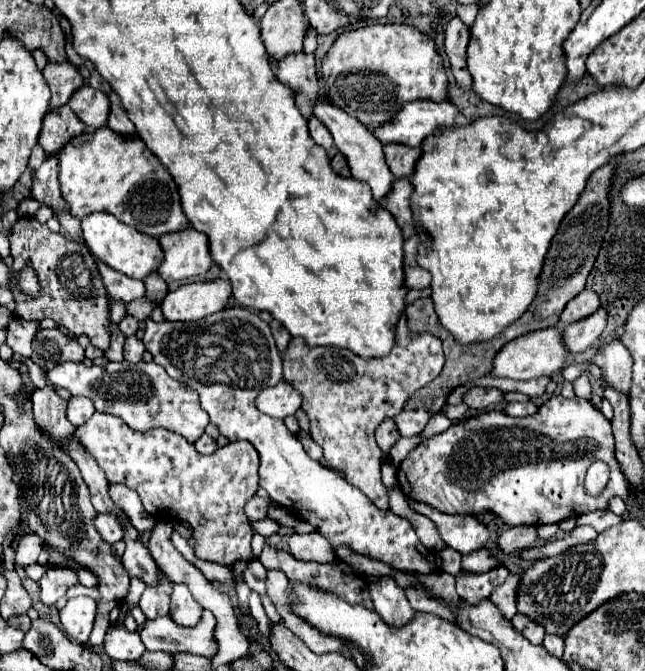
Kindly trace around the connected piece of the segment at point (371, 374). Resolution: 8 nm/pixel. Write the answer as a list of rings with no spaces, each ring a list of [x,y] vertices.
[[[402,313],[398,319],[398,325],[396,325],[396,345],[382,359],[360,359],[352,351],[338,349],[338,347],[308,347],[298,337],[290,341],[288,351],[284,353],[282,359],[284,359],[284,379],[302,393],[302,397],[304,397],[302,409],[310,417],[310,435],[322,447],[328,467],[344,473],[344,479],[350,485],[354,485],[356,489],[360,489],[376,507],[380,507],[384,511],[390,509],[388,489],[380,481],[380,465],[384,461],[384,453],[374,439],[374,431],[380,421],[398,415],[402,411],[406,399],[412,393],[416,393],[420,387],[428,385],[430,381],[434,381],[440,375],[440,371],[444,367],[444,353],[442,353],[440,339],[436,339],[434,335],[428,335],[428,333],[420,333],[420,335],[412,337],[412,333],[408,331],[408,325],[406,325],[406,315]]]

